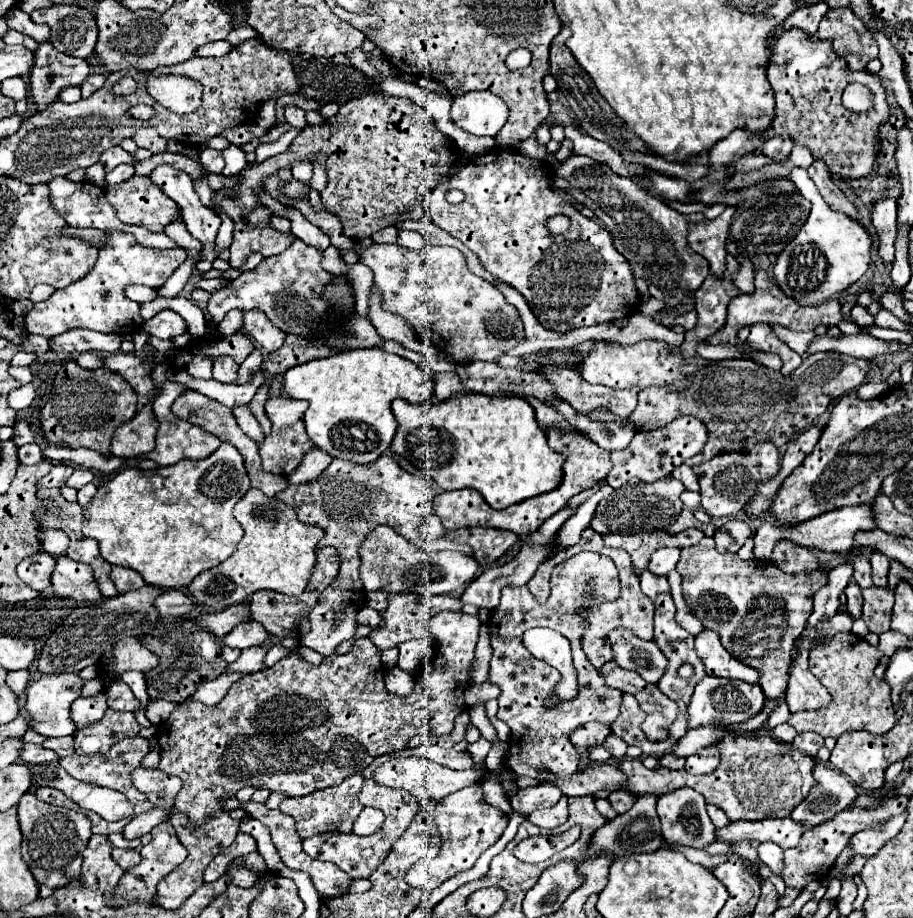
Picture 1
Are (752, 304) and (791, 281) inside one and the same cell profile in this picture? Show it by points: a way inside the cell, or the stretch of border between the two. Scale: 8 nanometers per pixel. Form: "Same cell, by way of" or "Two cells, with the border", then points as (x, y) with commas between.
Two cells, with the border (772, 275), (773, 280), (775, 280), (776, 285), (778, 285), (778, 287), (784, 292), (784, 295), (791, 297), (800, 305), (818, 306), (836, 297)

